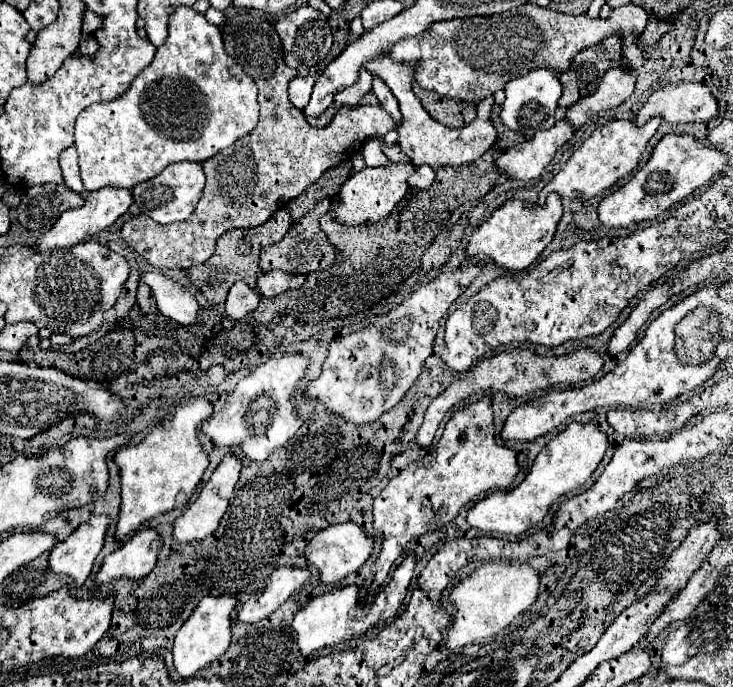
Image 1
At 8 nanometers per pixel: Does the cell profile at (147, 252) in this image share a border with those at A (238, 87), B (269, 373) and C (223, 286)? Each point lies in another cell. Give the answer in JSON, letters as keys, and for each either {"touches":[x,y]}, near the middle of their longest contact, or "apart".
{"A":{"touches":[256,98]},"B":"apart","C":{"touches":[231,229]}}

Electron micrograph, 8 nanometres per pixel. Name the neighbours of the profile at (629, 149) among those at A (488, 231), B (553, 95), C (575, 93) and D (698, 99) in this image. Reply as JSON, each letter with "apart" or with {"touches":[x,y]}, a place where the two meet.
{"A":{"touches":[547,196]},"B":"apart","C":"apart","D":{"touches":[648,120]}}

